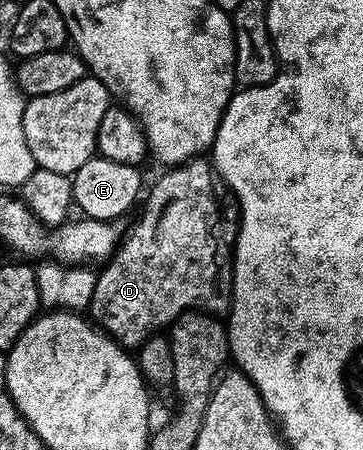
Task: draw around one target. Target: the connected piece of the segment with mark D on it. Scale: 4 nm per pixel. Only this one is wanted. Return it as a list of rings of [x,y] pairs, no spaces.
[[[194,159],[185,161],[182,165],[174,165],[164,170],[165,174],[154,183],[148,186],[147,192],[143,197],[143,204],[140,206],[141,218],[133,225],[130,233],[124,234],[123,240],[118,244],[117,252],[104,262],[103,268],[97,273],[97,282],[95,283],[95,291],[93,298],[89,304],[88,312],[94,318],[105,317],[104,332],[108,333],[118,345],[122,347],[140,347],[145,340],[151,336],[160,334],[166,327],[172,326],[173,322],[186,316],[196,305],[202,305],[204,312],[209,315],[225,315],[228,314],[233,303],[233,271],[228,260],[221,261],[221,257],[217,254],[217,193],[213,190],[213,181],[215,182],[215,170],[208,160]]]

